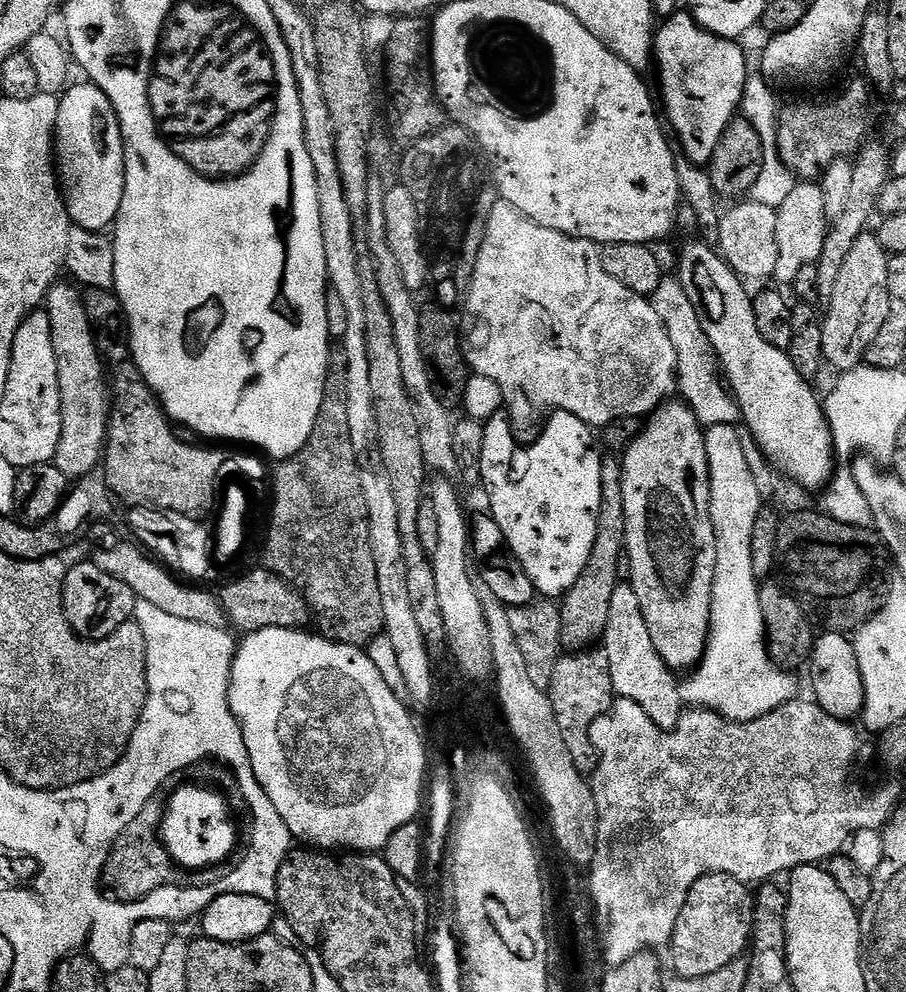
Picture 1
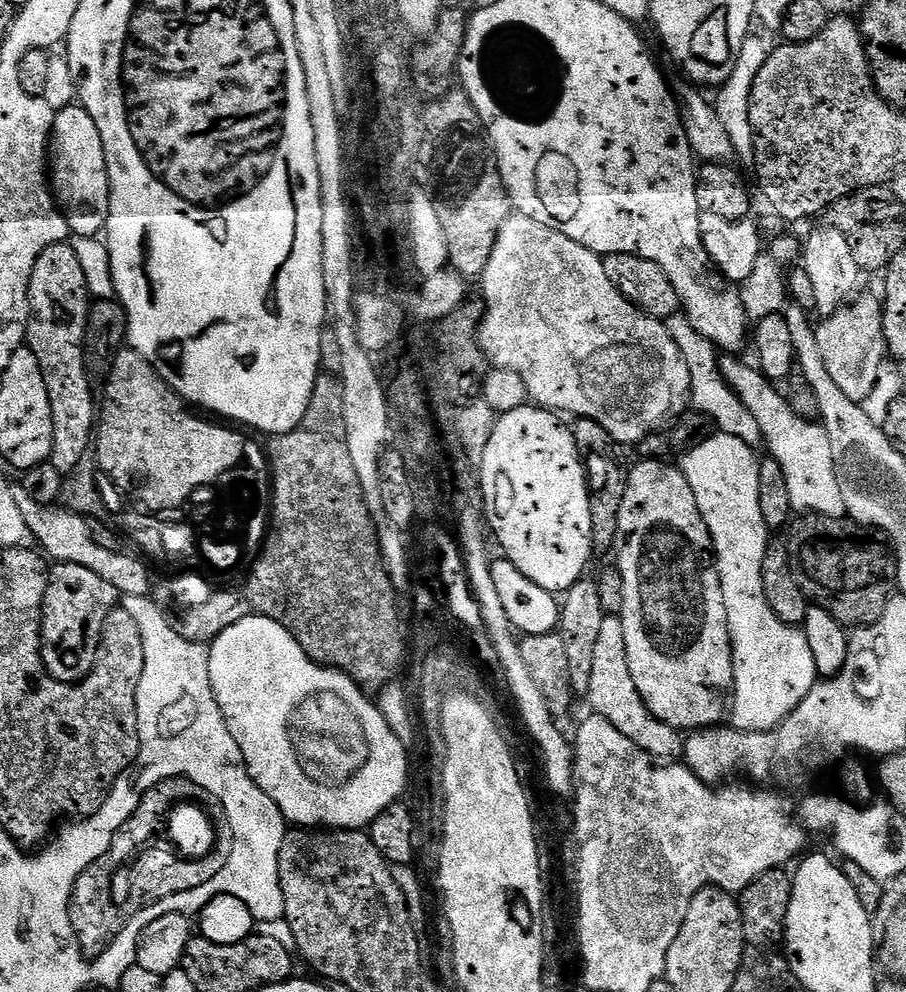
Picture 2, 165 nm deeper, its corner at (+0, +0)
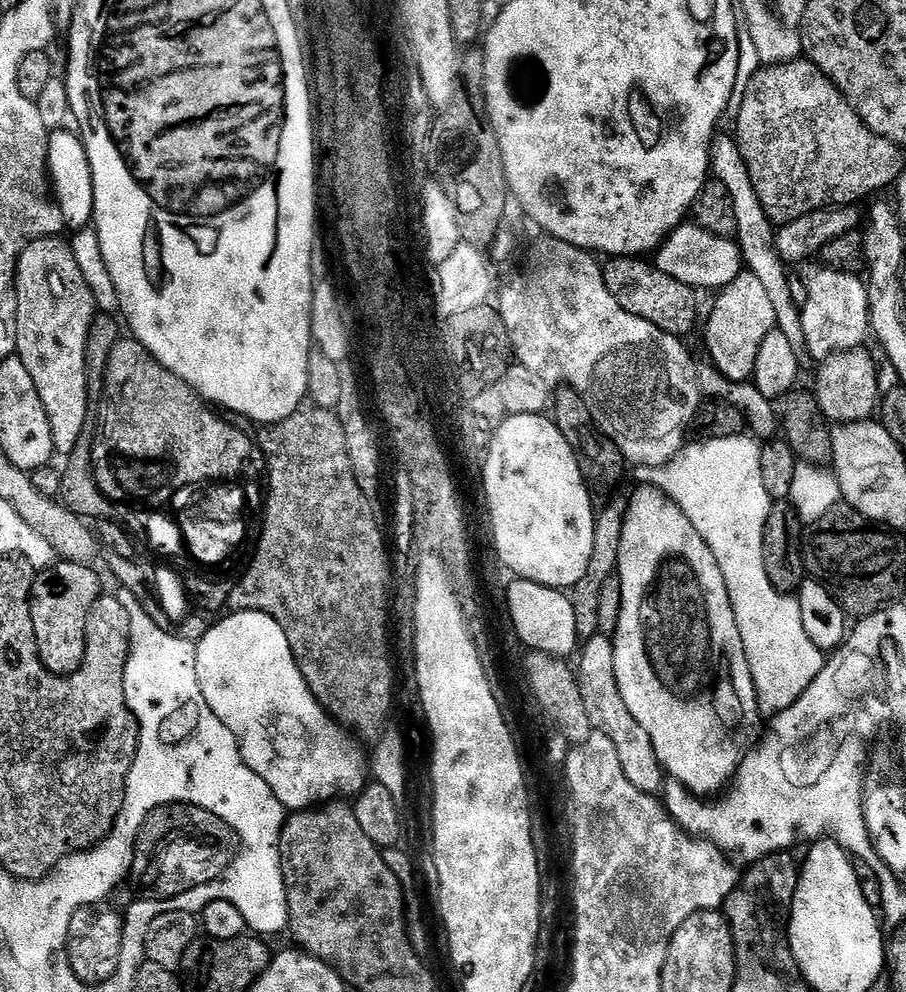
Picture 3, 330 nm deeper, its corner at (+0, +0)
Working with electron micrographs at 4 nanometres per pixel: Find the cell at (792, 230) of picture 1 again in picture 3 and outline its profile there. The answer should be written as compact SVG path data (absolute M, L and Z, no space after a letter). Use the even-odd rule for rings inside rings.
M744 270L741 275L730 282L716 297L716 309L707 313L704 328L704 344L708 347L711 367L716 368L735 384L752 380L754 364L758 362L758 350L766 334L777 331L778 304L770 298L768 285L753 272Z

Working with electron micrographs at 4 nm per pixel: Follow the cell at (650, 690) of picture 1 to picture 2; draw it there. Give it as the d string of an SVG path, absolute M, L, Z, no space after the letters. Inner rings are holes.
M605 615L602 631L598 633L598 643L594 646L594 670L590 670L590 686L586 699L592 703L591 711L606 718L614 730L626 734L634 746L638 746L653 761L667 766L675 764L683 757L685 737L679 731L661 722L646 706L634 678L630 678L630 662L626 662L626 634L622 630L619 615Z

